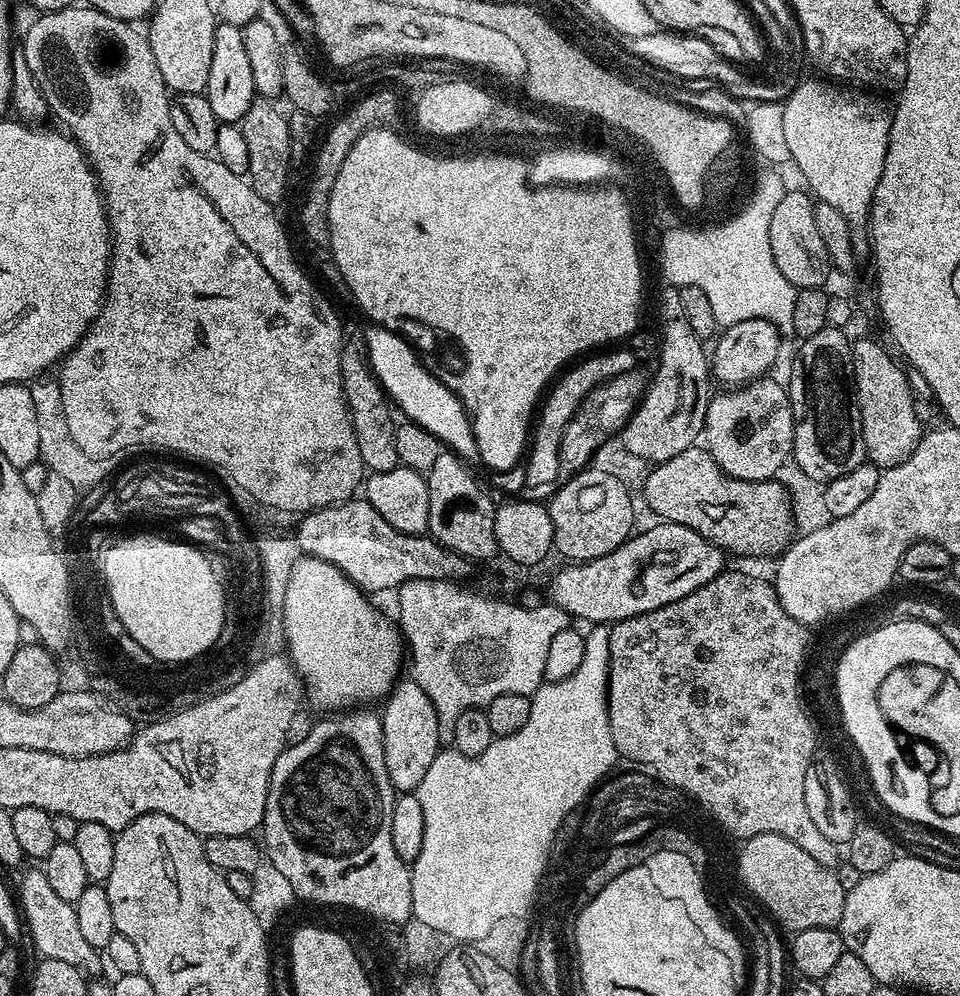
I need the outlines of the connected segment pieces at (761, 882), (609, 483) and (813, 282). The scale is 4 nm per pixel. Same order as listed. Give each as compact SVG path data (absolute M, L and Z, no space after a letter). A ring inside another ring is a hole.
M758 834L743 841L743 873L747 884L758 893L759 902L767 902L767 915L776 920L781 929L795 934L815 928L836 928L842 918L842 906L846 895L846 884L836 877L831 868L814 862L806 850L801 850L782 838L782 834Z
M589 466L569 481L561 483L552 494L552 501L546 504L554 526L552 542L555 551L565 556L565 561L583 562L602 558L618 550L618 546L622 546L633 535L633 493L618 478L602 474Z
M785 191L782 202L778 202L778 206L774 209L774 218L770 218L770 254L774 254L774 263L778 265L778 270L782 270L782 275L797 290L801 288L824 288L827 285L828 272L830 273L828 251L816 221L816 204L813 197L807 191L804 192Z

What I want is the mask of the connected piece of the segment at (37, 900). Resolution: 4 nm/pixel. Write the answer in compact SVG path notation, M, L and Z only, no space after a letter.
M32 866L22 878L20 888L17 887L18 904L22 911L24 924L28 933L40 952L43 959L58 962L67 962L70 966L88 973L97 975L101 966L104 966L99 951L90 946L90 942L83 937L77 922L75 905L63 901L47 881L43 869Z

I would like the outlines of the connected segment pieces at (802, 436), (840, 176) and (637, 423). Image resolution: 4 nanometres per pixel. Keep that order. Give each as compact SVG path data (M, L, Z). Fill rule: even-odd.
M829 326L814 334L814 338L803 341L799 345L800 365L790 383L792 414L796 417L791 459L821 485L850 474L854 466L866 460L862 422L852 383L853 341L844 335L841 329Z
M801 79L787 99L783 101L782 127L785 131L786 146L790 148L791 163L794 162L800 167L805 182L809 184L807 187L811 195L819 203L834 206L834 210L841 212L849 224L859 226L863 220L865 223L869 219L874 190L878 186L878 178L886 162L892 112L884 109L872 97L875 95L867 91L857 90L855 87L845 86L840 82L819 79Z
M668 290L672 292L668 292L664 296L664 336L662 335L662 339L659 341L659 349L658 349L658 363L656 365L656 374L652 380L652 384L648 388L648 392L644 396L644 400L641 401L639 408L633 414L633 416L629 419L628 424L625 426L622 431L622 439L628 450L631 453L636 454L639 458L646 460L647 462L651 462L653 465L661 464L662 462L666 462L670 458L674 458L674 454L682 454L682 450L686 450L687 448L693 447L701 439L703 430L704 430L704 419L706 418L706 410L708 409L708 401L710 399L710 391L708 392L708 376L710 380L710 356L706 351L704 353L705 345L696 337L694 334L694 330L690 328L690 322L686 320L686 314L682 306L680 305L680 294L679 291L676 290Z

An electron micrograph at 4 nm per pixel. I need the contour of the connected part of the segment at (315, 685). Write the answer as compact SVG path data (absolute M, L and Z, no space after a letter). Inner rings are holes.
M307 554L299 557L297 565L289 574L282 609L284 640L288 643L286 655L301 678L307 703L312 703L316 708L325 708L325 713L332 714L353 706L368 706L371 700L383 701L401 675L400 659L404 660L406 656L401 630L368 600L371 599L360 591L358 585L350 582L342 570Z

